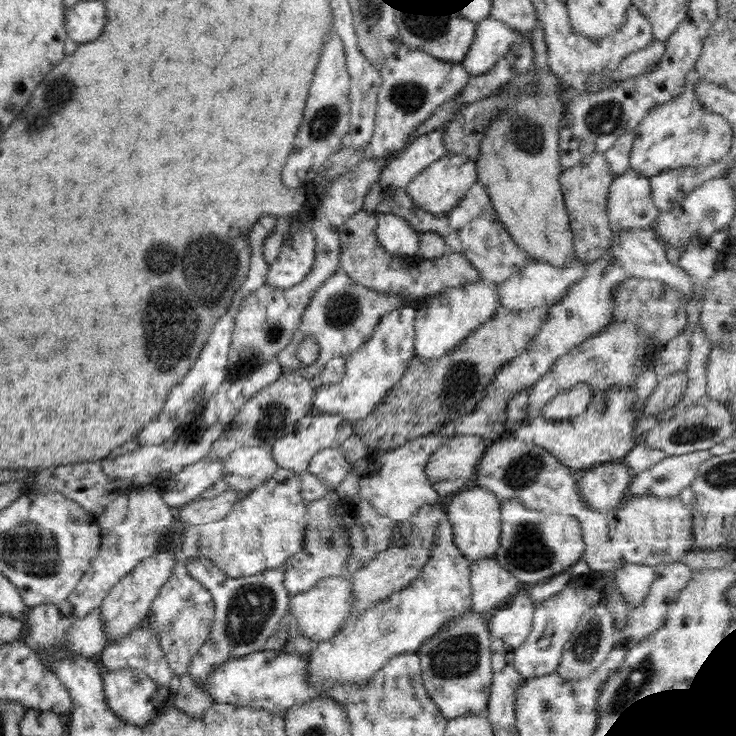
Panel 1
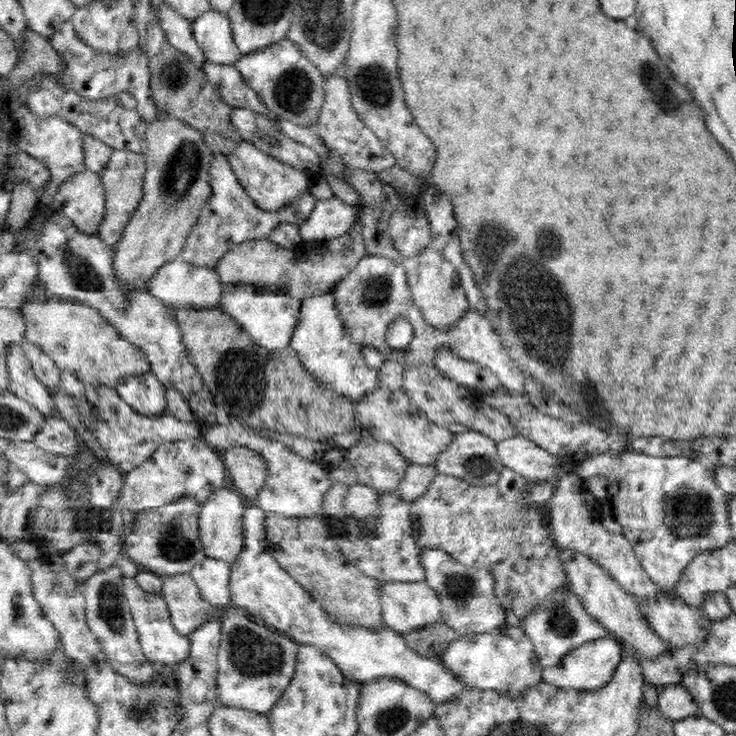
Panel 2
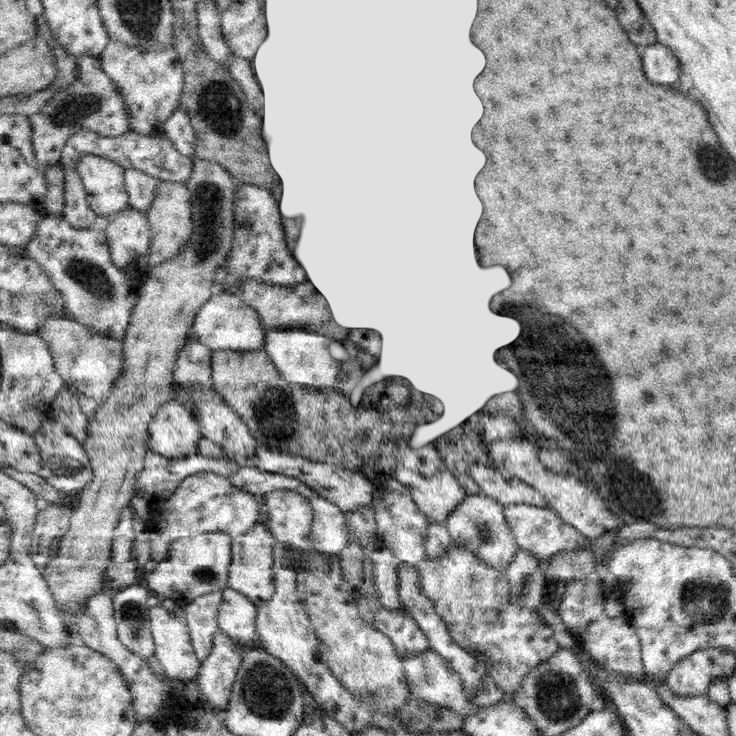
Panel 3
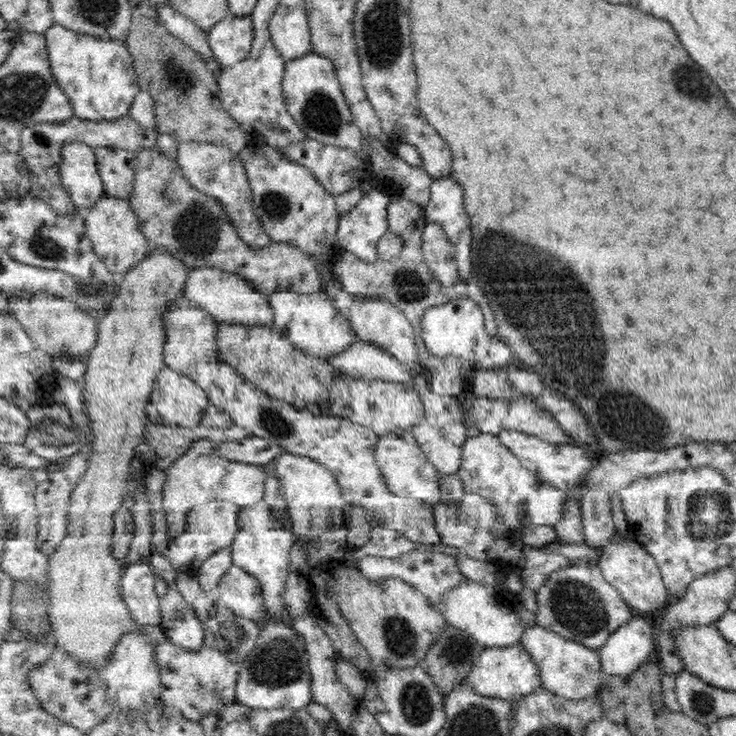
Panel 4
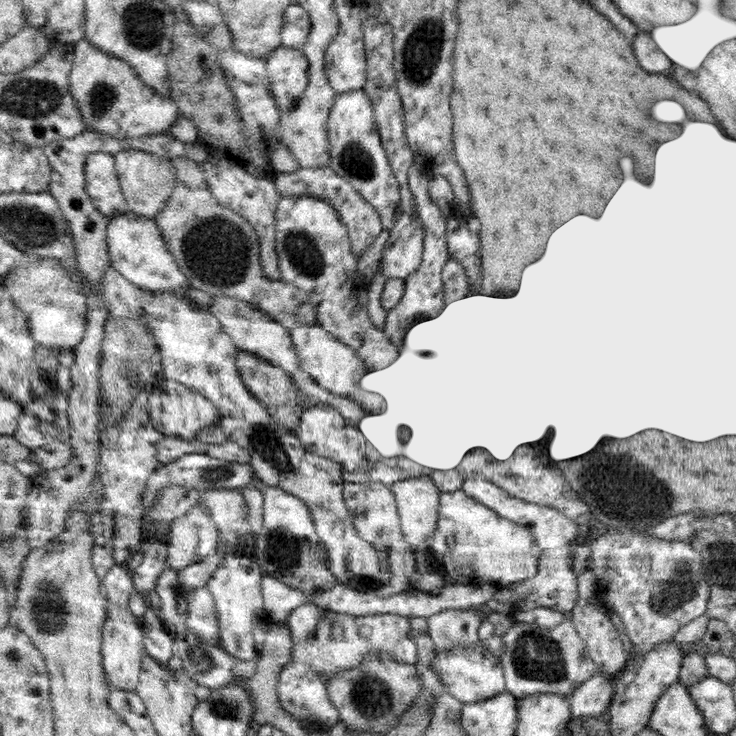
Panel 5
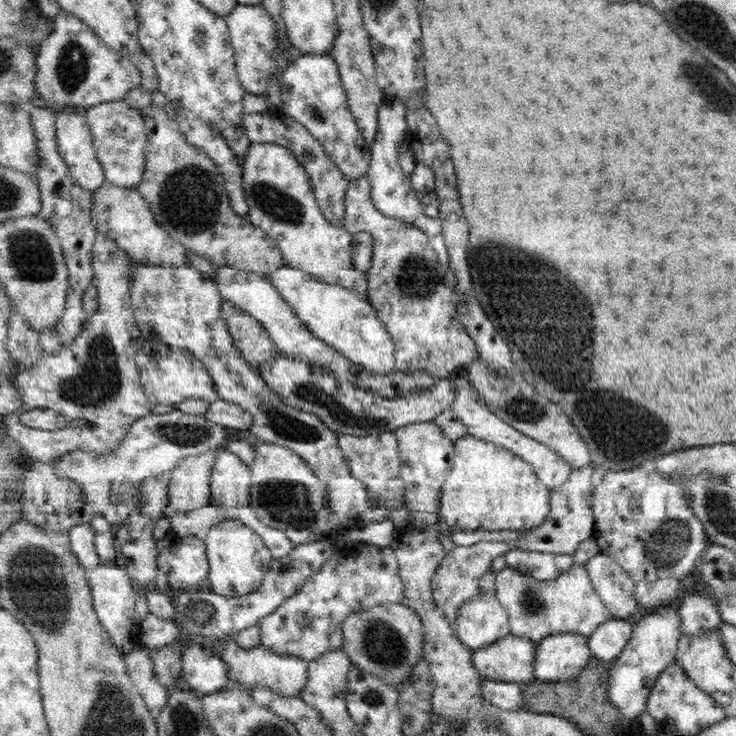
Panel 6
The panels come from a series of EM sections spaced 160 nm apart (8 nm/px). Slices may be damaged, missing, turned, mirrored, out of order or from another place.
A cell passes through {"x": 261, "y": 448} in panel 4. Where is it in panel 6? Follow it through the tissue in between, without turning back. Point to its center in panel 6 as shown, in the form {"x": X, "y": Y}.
{"x": 160, "y": 442}

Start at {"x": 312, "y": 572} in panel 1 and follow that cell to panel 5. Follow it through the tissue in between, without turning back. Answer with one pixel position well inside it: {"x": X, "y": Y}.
{"x": 342, "y": 643}

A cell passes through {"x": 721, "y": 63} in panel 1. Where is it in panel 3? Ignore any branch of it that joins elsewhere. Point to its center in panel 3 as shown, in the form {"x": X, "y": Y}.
{"x": 29, "y": 69}

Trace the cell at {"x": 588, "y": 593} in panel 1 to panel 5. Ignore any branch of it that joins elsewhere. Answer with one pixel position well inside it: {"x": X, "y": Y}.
{"x": 160, "y": 645}

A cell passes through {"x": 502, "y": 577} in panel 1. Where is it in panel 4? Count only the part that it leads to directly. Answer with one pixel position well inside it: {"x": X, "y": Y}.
{"x": 244, "y": 596}

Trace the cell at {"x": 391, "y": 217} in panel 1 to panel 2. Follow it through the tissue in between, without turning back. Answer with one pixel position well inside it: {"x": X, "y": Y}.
{"x": 333, "y": 219}

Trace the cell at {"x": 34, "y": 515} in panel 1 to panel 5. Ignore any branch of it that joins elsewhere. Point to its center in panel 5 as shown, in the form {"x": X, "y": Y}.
{"x": 657, "y": 585}

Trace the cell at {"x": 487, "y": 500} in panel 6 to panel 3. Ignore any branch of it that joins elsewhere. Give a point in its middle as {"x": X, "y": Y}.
{"x": 480, "y": 524}

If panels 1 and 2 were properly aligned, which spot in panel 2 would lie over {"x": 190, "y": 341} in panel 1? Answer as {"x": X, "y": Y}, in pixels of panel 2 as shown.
{"x": 522, "y": 318}

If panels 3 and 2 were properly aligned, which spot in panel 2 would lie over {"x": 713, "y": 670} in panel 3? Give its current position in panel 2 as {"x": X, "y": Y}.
{"x": 708, "y": 586}

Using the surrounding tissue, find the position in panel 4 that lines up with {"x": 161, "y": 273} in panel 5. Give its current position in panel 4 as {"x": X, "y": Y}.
{"x": 145, "y": 262}

